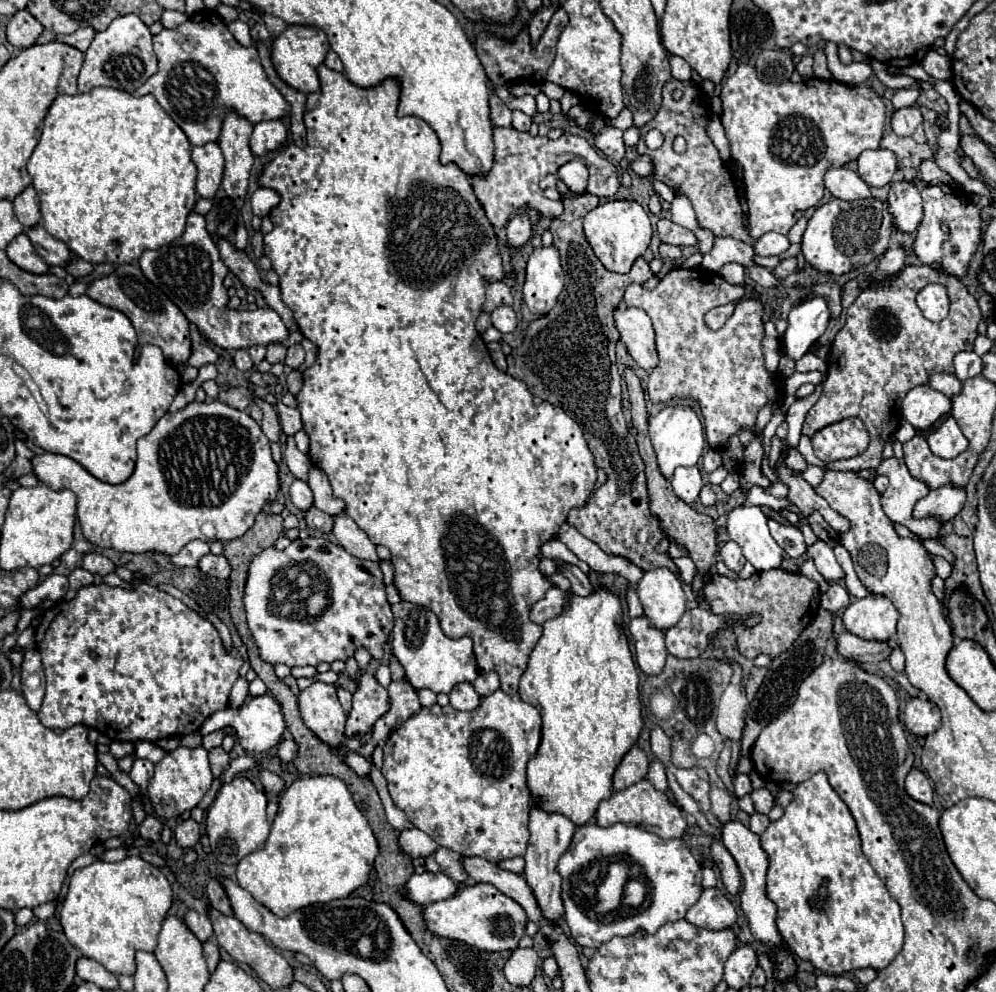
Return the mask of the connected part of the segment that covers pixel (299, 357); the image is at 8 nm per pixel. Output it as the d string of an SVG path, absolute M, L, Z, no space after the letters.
M302 345L288 347L288 355L286 355L286 361L284 363L288 367L292 367L292 369L298 369L304 363L304 349L302 349Z

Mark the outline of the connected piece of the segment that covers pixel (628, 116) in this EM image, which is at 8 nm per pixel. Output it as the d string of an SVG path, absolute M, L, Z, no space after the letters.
M622 109L620 115L610 121L610 125L618 127L618 129L622 129L622 131L628 129L628 127L632 127L632 113L630 113L630 109Z

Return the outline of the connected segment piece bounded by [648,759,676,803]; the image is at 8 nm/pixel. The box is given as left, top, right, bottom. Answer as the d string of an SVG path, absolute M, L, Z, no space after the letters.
M654 759L654 761L650 763L650 769L648 769L648 781L650 781L658 791L664 791L664 793L670 797L670 801L674 801L674 803L676 803L674 795L668 791L668 781L666 781L664 765L662 765L658 759Z

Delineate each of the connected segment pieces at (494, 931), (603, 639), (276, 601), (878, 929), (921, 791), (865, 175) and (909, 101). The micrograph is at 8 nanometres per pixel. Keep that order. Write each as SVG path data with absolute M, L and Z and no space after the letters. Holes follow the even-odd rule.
M490 883L462 885L454 893L454 897L430 903L424 907L422 913L424 913L424 923L432 935L464 941L466 945L472 945L480 951L516 949L528 921L524 909Z
M598 589L590 597L578 597L578 595L570 593L570 607L566 607L564 613L558 615L556 619L550 619L550 621L544 623L544 633L542 633L536 649L530 655L526 673L520 679L520 691L518 691L520 699L530 703L530 705L534 705L540 711L540 715L542 715L542 743L538 747L536 757L528 763L528 789L530 789L530 795L532 795L530 799L532 799L534 805L538 805L546 813L560 813L560 815L568 817L576 827L582 827L582 825L586 825L586 823L590 823L594 819L598 803L612 795L612 775L614 775L616 767L620 765L622 757L634 747L634 743L638 741L640 731L642 731L642 713L640 713L642 711L642 703L640 703L638 686L638 668L635 662L632 661L632 655L630 655L630 649L628 649L628 641L626 641L626 637L622 633L622 607L620 607L618 597L608 593L606 589Z
M324 537L296 539L284 551L268 547L260 551L256 557L252 557L248 565L244 605L246 605L248 627L258 645L260 657L272 665L284 663L288 667L296 667L296 665L318 665L322 661L332 663L336 659L346 661L348 657L354 655L354 651L360 645L364 645L372 657L382 659L386 637L394 627L390 603L386 601L384 581L378 565L374 561L362 561L350 555L342 545L332 543ZM320 589L328 589L328 605L324 607L322 613L310 619L308 601Z
M816 773L814 777L810 777L808 781L796 785L794 789L794 799L790 801L790 805L784 809L784 815L778 821L772 821L768 825L768 829L760 835L760 843L762 849L768 855L768 879L766 879L766 895L768 899L776 905L776 927L778 933L782 937L782 941L804 961L810 961L814 967L822 969L824 973L834 973L840 975L844 971L854 971L854 969L862 969L862 967L872 967L872 969L884 969L902 949L904 943L904 927L902 927L902 919L900 919L900 905L890 897L884 881L874 873L870 861L864 857L862 849L860 849L860 835L856 829L856 821L850 815L850 809L846 807L846 803L840 799L840 795L830 787L826 773Z
M912 769L906 777L906 793L924 803L924 805L932 805L932 797L934 797L934 791L932 791L932 785L930 785L930 779L918 771L918 769Z
M888 149L864 151L858 157L858 175L872 187L884 187L896 173L896 157Z
M898 89L892 97L892 105L894 105L894 109L910 107L916 103L918 95L920 95L920 89Z

